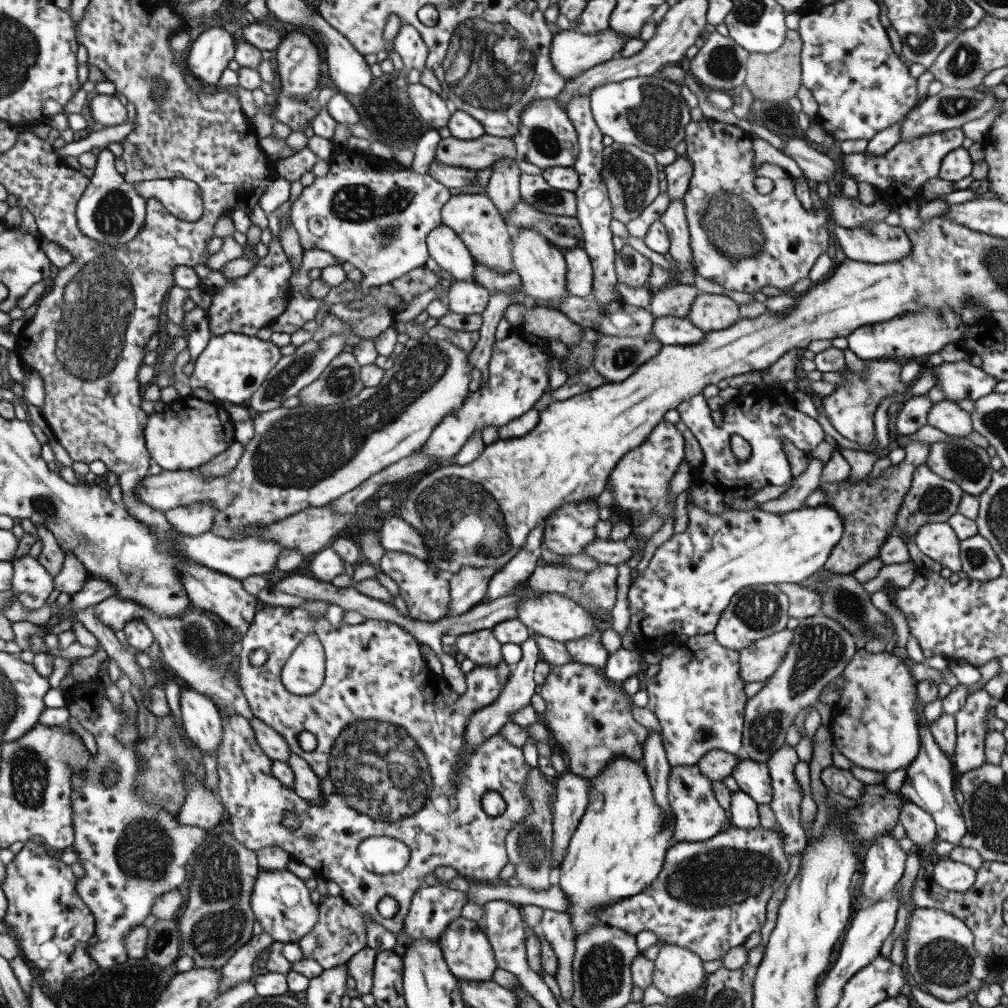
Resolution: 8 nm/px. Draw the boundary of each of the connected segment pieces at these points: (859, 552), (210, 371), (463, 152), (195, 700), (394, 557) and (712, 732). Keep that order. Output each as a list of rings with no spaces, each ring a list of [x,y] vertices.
[[[908,440],[904,447],[904,459],[896,465],[889,465],[879,473],[878,479],[868,481],[868,477],[859,482],[839,480],[826,482],[819,489],[826,492],[824,502],[819,505],[827,505],[836,510],[842,518],[844,531],[835,547],[830,551],[827,561],[822,569],[829,574],[850,575],[859,566],[876,557],[882,544],[890,539],[894,532],[894,520],[899,510],[904,494],[910,487],[910,480],[915,468],[925,462],[929,454],[928,444]]]
[[[236,332],[210,336],[205,348],[197,359],[193,360],[193,371],[189,374],[188,386],[191,389],[205,388],[220,401],[243,405],[249,395],[264,381],[280,356],[276,344],[255,336]]]
[[[483,134],[473,140],[460,140],[449,135],[448,138],[440,138],[434,158],[445,166],[477,172],[501,158],[516,160],[517,154],[511,138]]]
[[[184,684],[179,689],[179,710],[184,732],[199,752],[203,756],[210,752],[216,754],[223,722],[211,700]]]
[[[385,551],[380,559],[381,572],[397,585],[399,597],[403,599],[407,614],[411,619],[421,622],[435,622],[449,613],[448,579],[429,568],[425,562],[404,552]]]
[[[712,633],[678,640],[675,649],[661,657],[658,671],[646,679],[644,692],[648,697],[646,709],[658,720],[662,747],[670,768],[695,765],[708,750],[737,754],[741,748],[742,712],[747,700],[743,688],[744,680],[738,675],[738,651],[719,646]]]

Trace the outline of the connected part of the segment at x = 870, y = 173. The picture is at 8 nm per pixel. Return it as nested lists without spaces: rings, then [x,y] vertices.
[[[960,128],[924,135],[913,140],[905,140],[905,142],[898,141],[883,156],[871,156],[867,152],[845,154],[841,158],[843,172],[846,177],[855,180],[856,183],[872,184],[875,194],[886,202],[885,205],[889,210],[895,210],[907,200],[915,200],[917,196],[920,196],[922,184],[926,180],[938,178],[941,159],[955,148],[961,147],[962,139],[965,138]]]

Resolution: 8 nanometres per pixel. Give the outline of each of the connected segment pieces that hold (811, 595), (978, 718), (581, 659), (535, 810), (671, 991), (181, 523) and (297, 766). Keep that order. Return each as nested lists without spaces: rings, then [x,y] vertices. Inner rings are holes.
[[[781,583],[778,584],[778,589],[788,599],[788,618],[803,620],[819,615],[821,598],[817,598],[817,592],[813,592],[811,588]]]
[[[977,690],[968,694],[963,707],[955,712],[953,768],[956,775],[965,774],[985,763],[984,736],[991,725],[986,716],[992,702],[985,690]]]
[[[593,630],[591,634],[577,638],[577,640],[569,640],[565,643],[566,652],[571,655],[572,662],[582,665],[590,665],[598,667],[599,669],[606,663],[608,652],[603,649],[599,636],[601,632]]]
[[[531,767],[527,773],[523,792],[530,798],[529,812],[521,822],[518,822],[503,839],[505,857],[515,866],[514,877],[521,886],[542,891],[549,884],[549,872],[554,868],[550,864],[551,846],[553,846],[552,812],[549,811],[547,800],[554,799],[553,780],[543,777],[537,767]]]
[[[660,943],[652,963],[652,985],[669,1000],[695,990],[707,975],[702,960],[676,944]]]
[[[193,501],[191,504],[166,510],[164,517],[177,532],[195,536],[210,530],[214,514],[214,508],[209,503]]]
[[[291,752],[288,754],[286,763],[293,772],[292,791],[307,803],[318,805],[322,801],[322,794],[320,794],[321,782],[307,762],[298,754]]]

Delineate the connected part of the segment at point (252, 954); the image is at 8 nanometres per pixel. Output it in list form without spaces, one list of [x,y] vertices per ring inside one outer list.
[[[262,932],[252,936],[247,944],[238,948],[218,970],[220,979],[215,994],[225,992],[228,988],[233,988],[236,984],[249,980],[251,972],[253,972],[253,962],[261,961],[259,952],[265,950],[272,942],[272,938]]]

